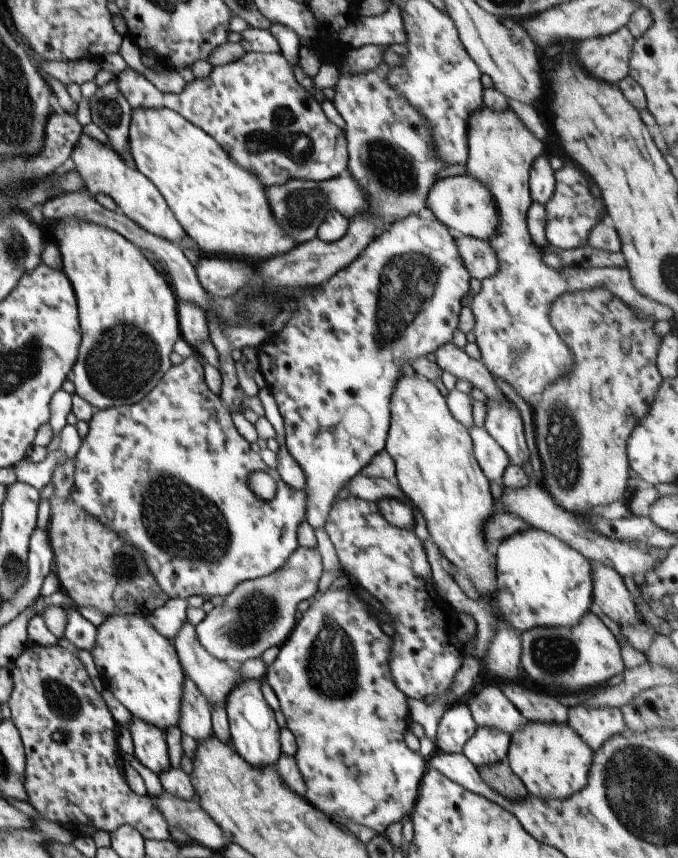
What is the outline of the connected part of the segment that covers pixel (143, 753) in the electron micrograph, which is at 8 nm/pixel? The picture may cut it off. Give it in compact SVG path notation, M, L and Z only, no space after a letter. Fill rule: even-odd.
M132 716L126 726L131 734L134 748L130 751L146 768L154 774L171 766L165 734L145 720Z

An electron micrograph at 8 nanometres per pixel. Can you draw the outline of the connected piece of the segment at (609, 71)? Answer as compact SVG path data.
M626 26L603 37L580 41L574 48L574 54L594 78L618 84L629 74L629 58L634 40L635 36Z

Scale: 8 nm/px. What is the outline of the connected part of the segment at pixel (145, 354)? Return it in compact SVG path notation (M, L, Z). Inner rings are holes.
M64 218L55 222L52 240L61 249L62 272L70 281L78 301L81 345L70 372L75 393L100 410L140 402L172 366L172 346L181 338L178 298L172 285L156 271L139 246L107 226Z

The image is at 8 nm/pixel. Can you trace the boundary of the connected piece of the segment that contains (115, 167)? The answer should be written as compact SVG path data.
M82 132L71 158L75 170L80 173L83 183L93 195L111 196L118 210L134 220L137 225L142 226L144 230L176 244L186 236L186 231L156 186L138 169L126 166L121 156L110 145L90 138Z

